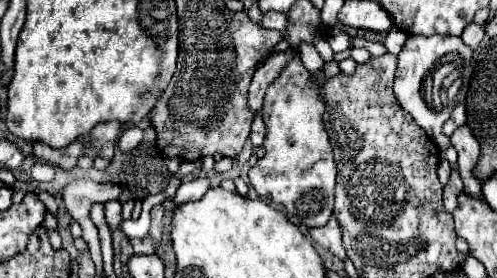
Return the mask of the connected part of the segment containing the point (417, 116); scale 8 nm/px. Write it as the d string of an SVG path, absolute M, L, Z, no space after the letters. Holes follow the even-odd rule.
M435 34L428 37L423 35L410 35L407 38L407 42L405 42L405 46L403 46L403 50L401 50L401 54L397 56L399 64L397 64L397 72L395 72L393 92L395 92L395 98L397 98L399 106L413 116L413 120L427 132L427 136L437 142L440 150L445 150L445 148L451 146L450 138L445 138L443 132L441 132L441 128L443 128L445 122L429 122L429 114L427 114L429 112L429 106L427 106L427 102L423 98L423 90L421 90L423 88L423 78L435 66L435 62L441 56L451 54L451 52L453 54L459 54L463 58L463 66L469 66L471 58L473 58L473 50L469 46L465 46L461 37L457 36ZM419 72L421 72L421 76L419 76Z

